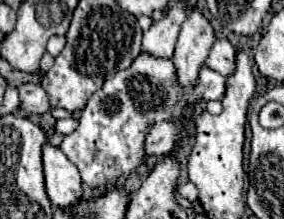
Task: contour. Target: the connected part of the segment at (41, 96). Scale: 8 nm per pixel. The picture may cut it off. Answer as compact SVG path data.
M21 84L19 100L25 114L45 114L49 110L47 92L41 88L41 84Z

